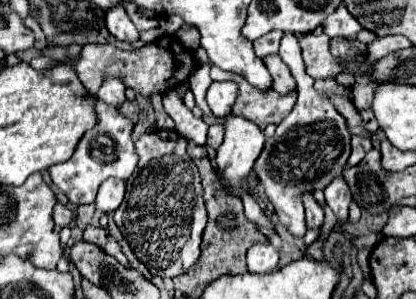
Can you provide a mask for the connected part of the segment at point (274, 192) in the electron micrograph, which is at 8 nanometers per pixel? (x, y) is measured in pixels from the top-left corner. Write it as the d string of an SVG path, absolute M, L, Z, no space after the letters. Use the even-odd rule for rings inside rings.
M285 34L279 46L281 60L289 66L295 82L299 98L287 118L277 124L277 130L271 138L265 140L263 152L255 160L253 172L259 178L259 184L265 190L265 196L275 208L279 222L293 234L303 236L305 228L305 214L303 214L303 194L313 192L315 188L325 188L331 180L343 174L343 168L349 160L351 146L349 146L349 130L347 120L335 110L327 96L321 96L313 88L313 78L307 76L301 48L295 34Z

